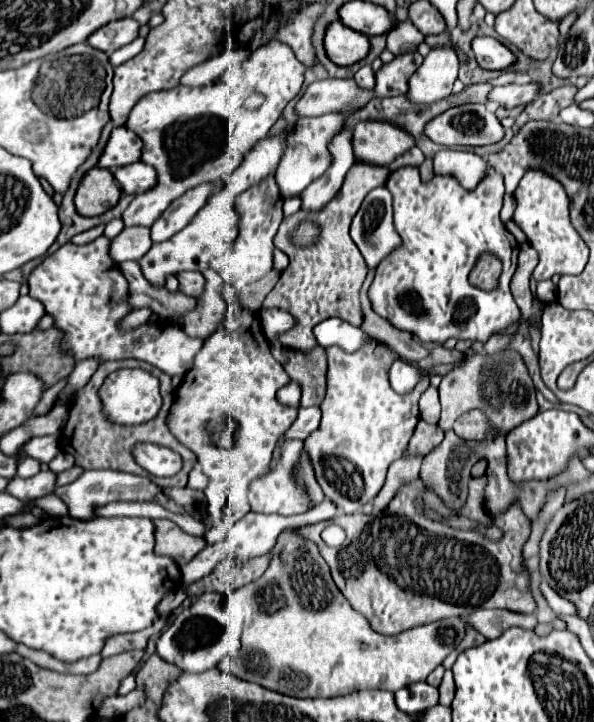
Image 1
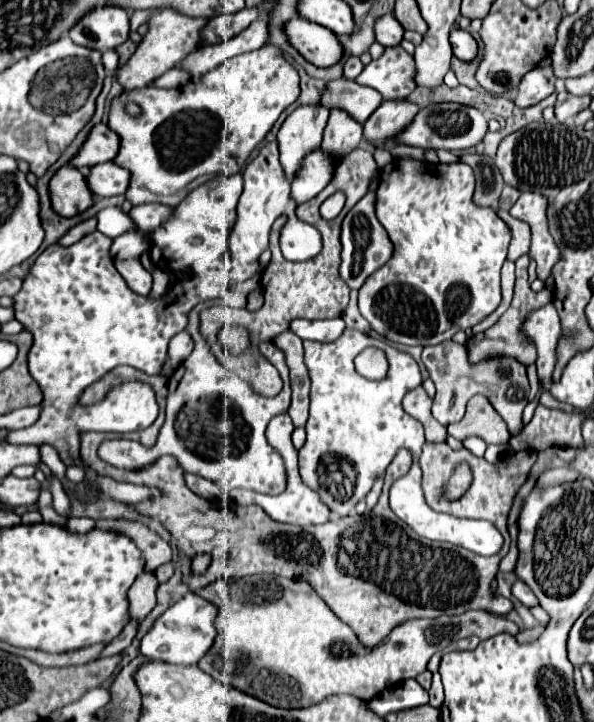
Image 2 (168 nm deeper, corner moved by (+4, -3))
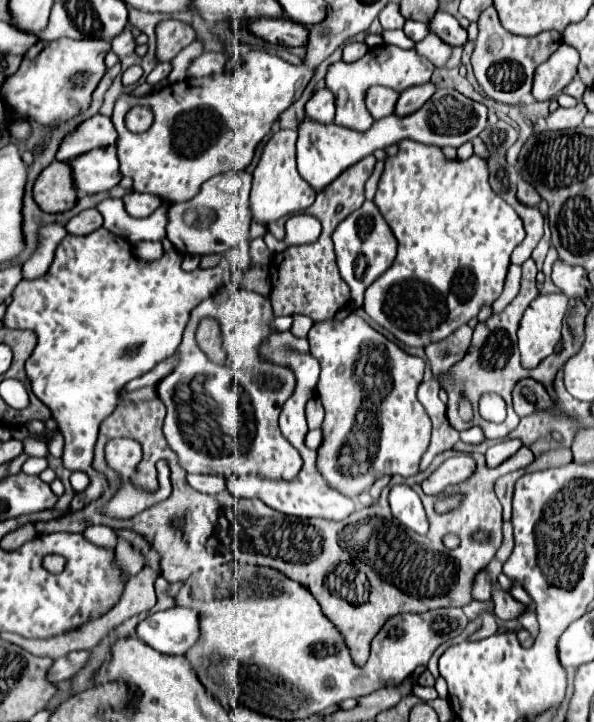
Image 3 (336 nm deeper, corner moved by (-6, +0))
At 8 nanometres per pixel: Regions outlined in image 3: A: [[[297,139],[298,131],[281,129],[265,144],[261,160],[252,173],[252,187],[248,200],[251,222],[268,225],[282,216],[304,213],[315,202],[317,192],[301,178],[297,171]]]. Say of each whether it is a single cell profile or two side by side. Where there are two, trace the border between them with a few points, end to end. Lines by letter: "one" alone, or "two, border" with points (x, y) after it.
A: one

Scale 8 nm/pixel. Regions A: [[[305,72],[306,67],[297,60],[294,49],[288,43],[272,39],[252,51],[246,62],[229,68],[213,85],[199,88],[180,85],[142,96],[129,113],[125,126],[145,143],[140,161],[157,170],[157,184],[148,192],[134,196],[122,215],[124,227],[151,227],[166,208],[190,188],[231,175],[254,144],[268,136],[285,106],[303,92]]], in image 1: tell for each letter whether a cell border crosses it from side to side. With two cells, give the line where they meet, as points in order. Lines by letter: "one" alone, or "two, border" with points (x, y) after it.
A: one

